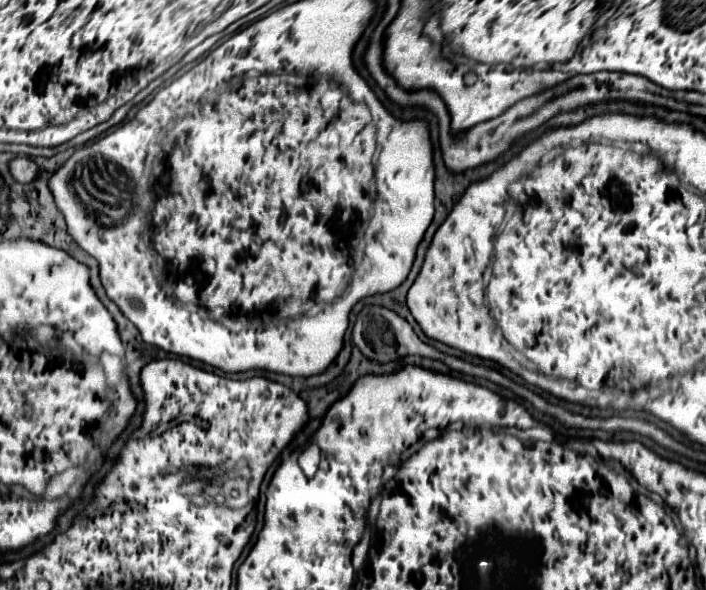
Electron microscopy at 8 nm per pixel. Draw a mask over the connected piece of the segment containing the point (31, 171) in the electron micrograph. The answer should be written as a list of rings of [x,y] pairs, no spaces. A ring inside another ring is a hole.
[[[24,156],[12,158],[10,164],[8,164],[8,168],[10,168],[10,174],[12,174],[18,182],[22,182],[22,184],[32,182],[32,180],[36,178],[36,174],[38,174],[38,166],[36,166],[30,158],[24,158]]]

